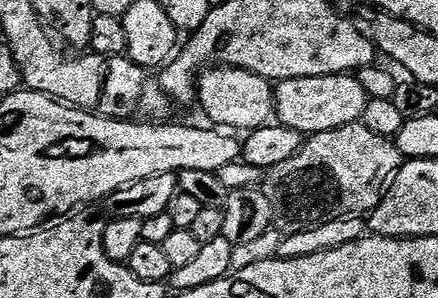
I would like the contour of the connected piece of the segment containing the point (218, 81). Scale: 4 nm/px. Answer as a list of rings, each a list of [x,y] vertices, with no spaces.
[[[208,66],[197,79],[197,103],[198,106],[203,106],[204,113],[212,119],[210,122],[216,128],[231,133],[253,132],[268,126],[276,118],[275,87],[272,80],[246,71],[244,67]]]

